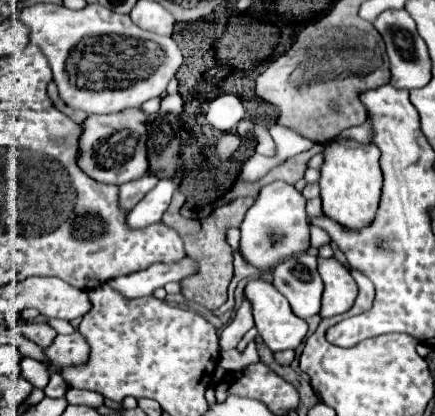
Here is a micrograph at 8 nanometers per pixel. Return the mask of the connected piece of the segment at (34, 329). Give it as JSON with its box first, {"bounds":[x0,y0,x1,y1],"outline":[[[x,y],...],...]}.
{"bounds":[25,323,57,349],"outline":[[[31,323],[31,329],[27,329],[25,337],[45,349],[53,343],[53,339],[57,337],[57,331],[53,327],[49,327],[47,323]]]}

